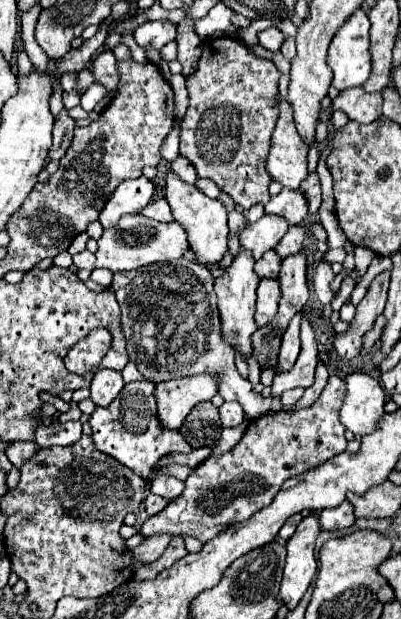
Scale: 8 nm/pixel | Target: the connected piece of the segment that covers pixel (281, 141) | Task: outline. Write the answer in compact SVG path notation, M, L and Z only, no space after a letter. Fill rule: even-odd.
M280 97L280 117L272 135L272 149L270 149L266 165L268 165L270 177L288 189L298 189L304 177L308 175L308 143L304 143L304 139L300 137L294 125L294 113L292 113L290 103L282 101L282 97Z

